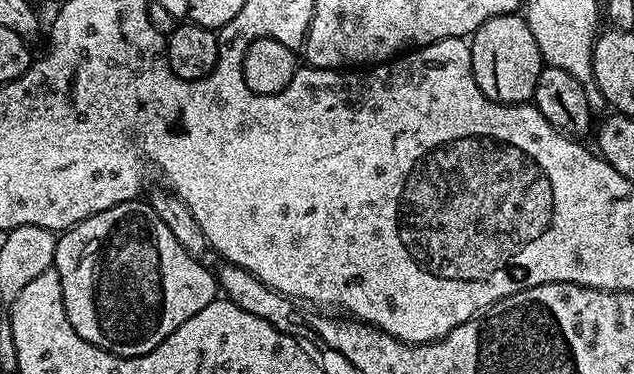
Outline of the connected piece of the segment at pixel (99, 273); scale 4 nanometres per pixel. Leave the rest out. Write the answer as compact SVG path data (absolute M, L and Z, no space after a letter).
M137 199L98 211L98 215L90 215L90 219L63 230L56 242L54 268L62 279L62 299L70 327L74 327L86 343L94 343L94 347L107 353L141 357L178 331L186 319L198 315L202 307L217 300L217 274L213 270L211 273L204 263L190 256L182 243L174 239L170 227L158 219L158 211L154 211L147 200Z

